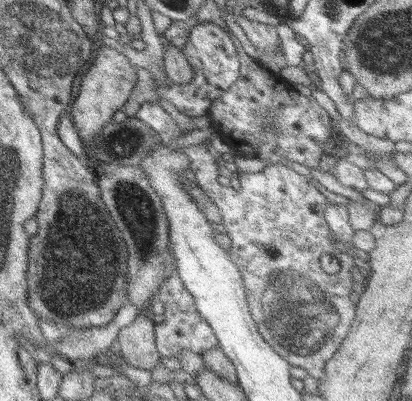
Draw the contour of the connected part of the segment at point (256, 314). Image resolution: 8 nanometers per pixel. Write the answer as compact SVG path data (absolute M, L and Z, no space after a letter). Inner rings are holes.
M200 144L178 148L178 152L188 160L188 168L196 177L196 186L217 207L220 230L230 239L227 255L244 282L247 306L259 335L289 366L302 368L319 382L324 363L346 336L355 315L355 304L350 300L354 286L350 275L352 257L332 246L333 240L323 218L327 203L325 198L310 185L309 176L299 176L283 164L269 164L258 173L240 174L240 188L234 191L229 186L218 184L218 163ZM322 254L329 254L338 260L340 268L337 272L324 272L318 261Z

